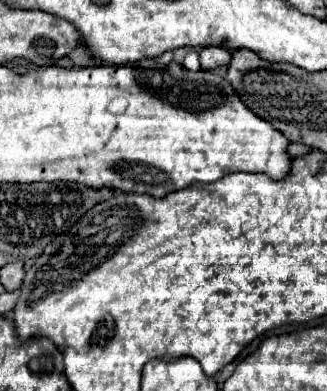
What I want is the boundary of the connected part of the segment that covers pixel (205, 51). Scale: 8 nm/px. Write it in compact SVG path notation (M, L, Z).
M206 46L200 50L200 66L204 70L224 70L232 60L232 52L220 46Z

